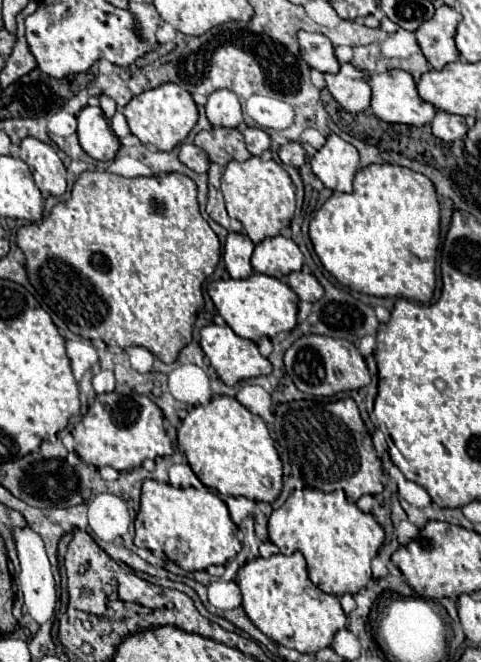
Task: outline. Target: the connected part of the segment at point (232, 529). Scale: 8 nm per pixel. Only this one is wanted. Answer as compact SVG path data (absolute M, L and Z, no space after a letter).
M145 480L137 516L141 520L135 518L135 544L154 552L154 544L159 540L159 550L187 572L205 570L211 564L227 564L241 550L237 526L233 526L225 502L209 490L185 490L165 482Z

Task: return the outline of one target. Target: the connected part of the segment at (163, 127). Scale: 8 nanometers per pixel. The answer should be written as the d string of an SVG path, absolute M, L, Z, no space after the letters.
M165 82L153 90L141 92L123 108L123 114L129 122L131 132L143 144L151 144L157 150L173 150L187 138L191 128L197 124L197 106L191 94L173 82Z

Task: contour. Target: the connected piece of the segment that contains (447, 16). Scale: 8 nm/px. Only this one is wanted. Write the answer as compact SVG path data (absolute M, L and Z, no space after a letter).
M441 6L435 16L419 26L415 32L417 42L423 50L423 56L433 70L441 70L445 64L459 58L455 46L455 30L461 22L461 14L455 8Z

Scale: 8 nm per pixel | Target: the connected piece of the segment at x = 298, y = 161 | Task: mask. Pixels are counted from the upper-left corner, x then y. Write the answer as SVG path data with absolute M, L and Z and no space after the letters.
M287 142L279 148L279 158L287 166L301 168L305 164L305 148L299 142Z

